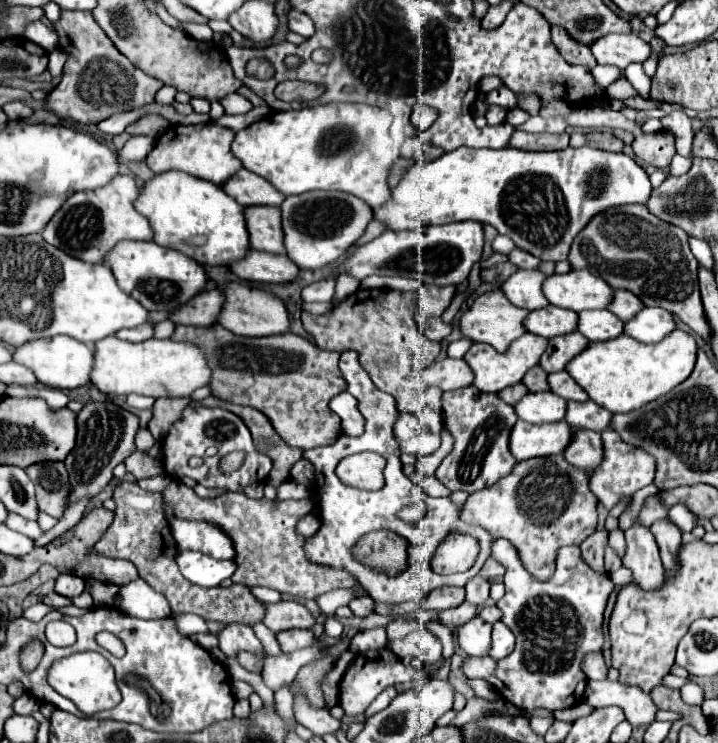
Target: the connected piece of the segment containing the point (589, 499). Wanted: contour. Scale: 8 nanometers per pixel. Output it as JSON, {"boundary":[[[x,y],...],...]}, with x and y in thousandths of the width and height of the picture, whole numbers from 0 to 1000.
{"boundary":[[[772,611],[727,619],[688,654],[655,665],[641,700],[710,727],[735,773],[758,783],[772,773],[777,740],[783,735],[808,735],[830,713],[830,678],[833,673],[819,657],[819,638],[794,627],[783,611]]]}

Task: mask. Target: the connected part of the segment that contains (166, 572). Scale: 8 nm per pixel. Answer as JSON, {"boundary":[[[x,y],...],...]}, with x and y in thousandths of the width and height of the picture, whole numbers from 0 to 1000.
{"boundary":[[[170,649],[159,659],[159,673],[162,673],[162,689],[159,689],[162,700],[156,703],[153,713],[142,721],[142,727],[134,732],[136,746],[153,751],[175,751],[187,756],[195,778],[201,778],[217,797],[234,805],[240,824],[267,824],[281,829],[284,834],[301,834],[309,840],[334,837],[343,843],[354,843],[368,834],[370,813],[362,810],[343,789],[323,786],[320,791],[306,791],[306,789],[281,791],[253,778],[242,756],[245,729],[237,716],[237,705],[228,697],[226,665],[203,662],[189,649]]]}

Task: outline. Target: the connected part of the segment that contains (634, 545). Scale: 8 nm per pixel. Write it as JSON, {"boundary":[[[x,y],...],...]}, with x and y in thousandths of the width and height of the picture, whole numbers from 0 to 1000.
{"boundary":[[[883,703],[880,711],[875,711],[877,724],[872,724],[872,746],[866,751],[866,759],[880,767],[886,786],[900,794],[911,797],[925,789],[925,764],[916,746],[916,732],[908,721],[908,716],[889,703]]]}

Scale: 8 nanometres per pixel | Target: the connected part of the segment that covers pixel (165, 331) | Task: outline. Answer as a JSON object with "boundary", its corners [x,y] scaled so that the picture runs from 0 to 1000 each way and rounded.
{"boundary":[[[237,431],[214,436],[214,455],[237,455],[240,447],[242,447],[242,436]]]}

